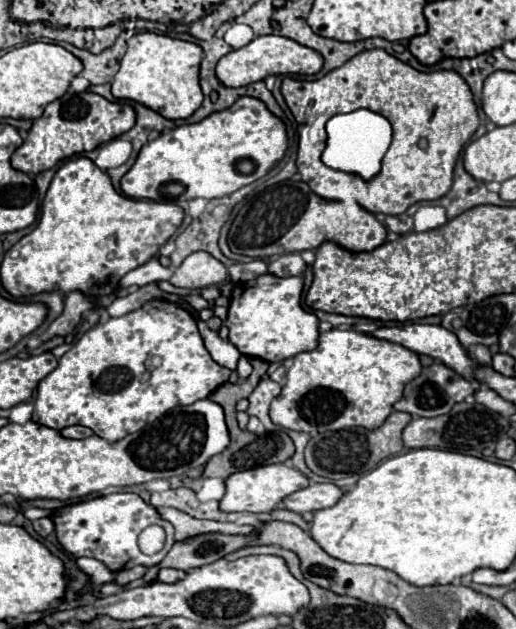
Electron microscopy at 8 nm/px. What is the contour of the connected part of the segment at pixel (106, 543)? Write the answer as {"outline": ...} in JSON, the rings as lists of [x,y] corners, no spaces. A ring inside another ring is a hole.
{"outline":[[[111,493],[101,499],[93,499],[87,503],[77,503],[73,507],[59,509],[57,515],[53,517],[55,521],[55,533],[63,549],[75,557],[93,557],[103,561],[111,571],[121,571],[129,569],[135,565],[145,565],[153,567],[157,565],[167,551],[173,547],[173,525],[169,521],[163,521],[155,507],[147,505],[139,495],[135,493]],[[149,525],[161,525],[167,533],[165,547],[155,553],[155,555],[145,555],[141,553],[137,545],[137,537],[143,529]]]}

